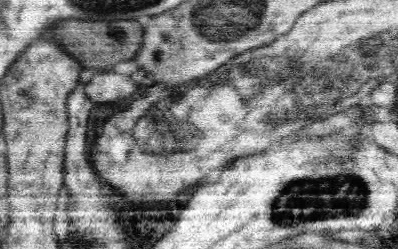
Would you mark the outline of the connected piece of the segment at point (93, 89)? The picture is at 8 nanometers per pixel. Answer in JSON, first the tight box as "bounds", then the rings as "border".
{"bounds":[85,71,138,103],"border":[[[105,71],[94,75],[86,84],[85,95],[94,103],[105,103],[131,96],[138,86],[128,75]]]}

